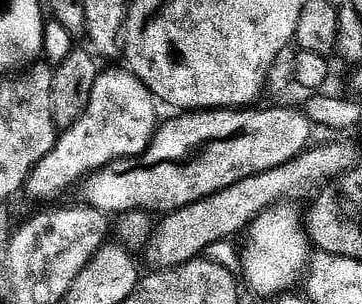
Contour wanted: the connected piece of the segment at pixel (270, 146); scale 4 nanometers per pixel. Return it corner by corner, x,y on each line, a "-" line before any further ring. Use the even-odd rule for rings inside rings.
238,107
223,111
194,111
180,115
176,121
161,126
154,135
154,141
139,157
131,161
118,161
96,173
85,184
86,197
91,209
98,209
107,215
121,215
134,209
149,210
154,215
174,213
205,197
216,195
232,187
240,179
272,171
294,157
306,152
310,141
312,124
305,112
294,109
254,109

